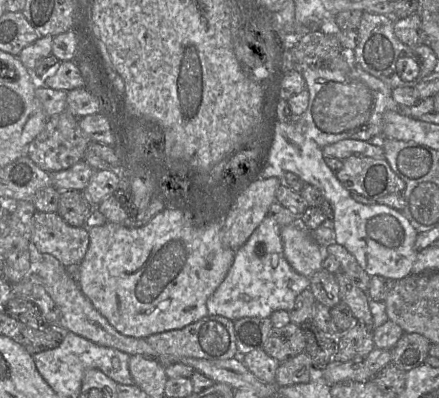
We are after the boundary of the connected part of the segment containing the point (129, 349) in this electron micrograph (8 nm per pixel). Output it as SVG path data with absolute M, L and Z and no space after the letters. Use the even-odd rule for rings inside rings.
M30 242L31 272L36 273L42 280L44 287L61 312L61 327L73 332L97 345L110 347L125 352L128 355L142 355L157 359L154 349L145 338L134 338L122 335L112 327L93 306L91 301L80 290L79 285L67 273L55 257L49 254L35 253Z

